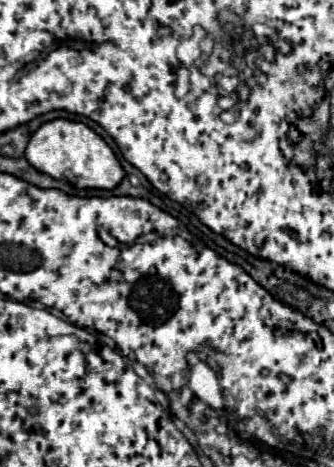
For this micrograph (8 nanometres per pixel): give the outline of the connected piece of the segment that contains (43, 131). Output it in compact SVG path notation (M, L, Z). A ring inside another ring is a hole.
M54 119L44 123L30 137L26 159L36 171L42 171L54 179L62 179L62 173L70 169L76 175L78 189L114 189L124 177L124 169L120 167L114 151L106 145L106 141L84 123L68 119Z

